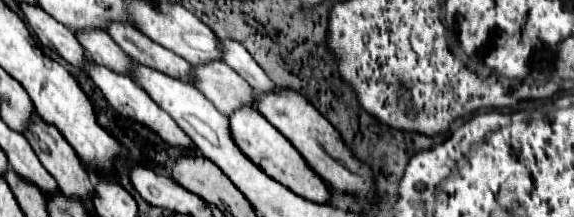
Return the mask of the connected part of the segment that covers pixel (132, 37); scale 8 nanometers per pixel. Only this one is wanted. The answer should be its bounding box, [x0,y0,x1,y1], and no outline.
[106,23,190,81]

